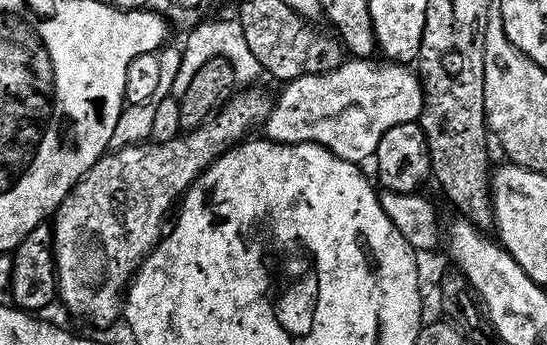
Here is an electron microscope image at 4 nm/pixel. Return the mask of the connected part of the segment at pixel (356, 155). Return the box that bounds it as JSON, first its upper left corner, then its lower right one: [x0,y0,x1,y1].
[265,59,423,165]

